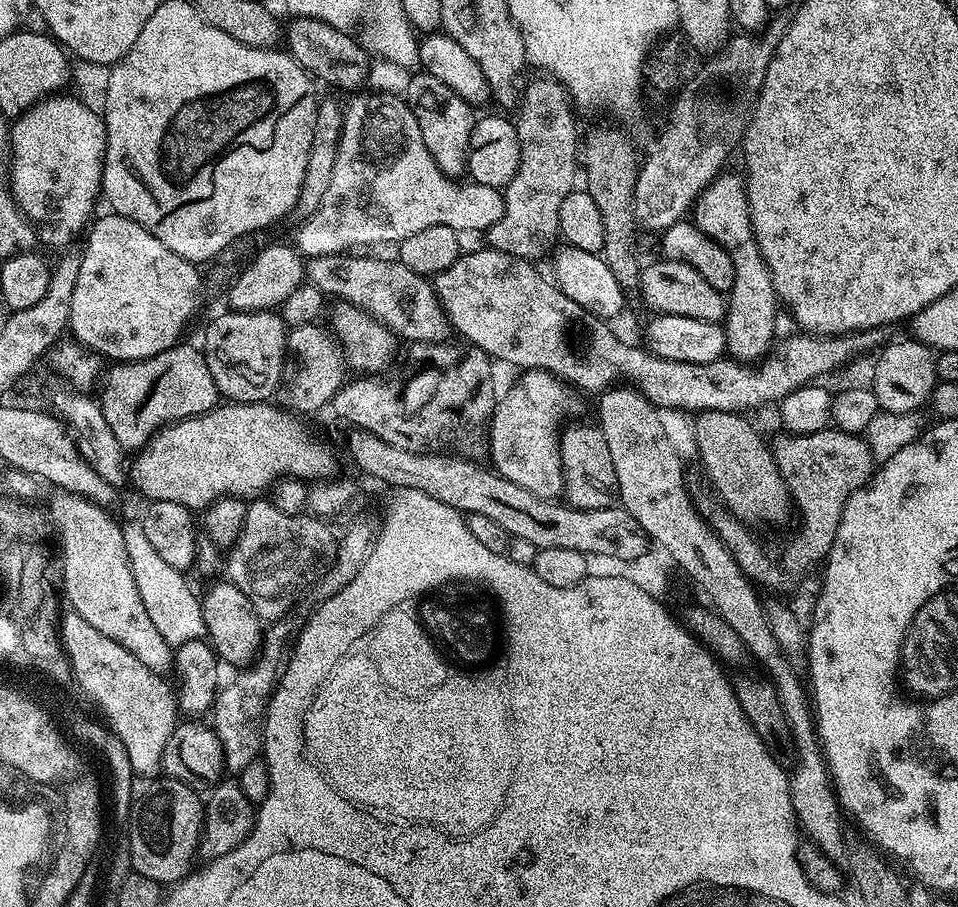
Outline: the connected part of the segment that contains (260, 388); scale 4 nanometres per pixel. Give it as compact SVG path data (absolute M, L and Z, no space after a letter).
M224 310L204 328L202 351L210 374L214 374L216 389L225 401L238 404L258 404L268 402L276 395L280 377L284 375L286 363L286 325L275 311L271 312L234 312Z

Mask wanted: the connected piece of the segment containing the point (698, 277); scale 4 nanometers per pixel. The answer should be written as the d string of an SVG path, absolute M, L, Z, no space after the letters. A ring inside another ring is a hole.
M657 258L653 264L645 263L640 270L638 287L640 300L649 308L649 313L678 318L698 318L711 324L720 324L726 311L725 293L714 290L694 266L686 266L686 262Z

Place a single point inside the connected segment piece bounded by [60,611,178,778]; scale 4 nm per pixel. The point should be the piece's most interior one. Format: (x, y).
(141, 708)

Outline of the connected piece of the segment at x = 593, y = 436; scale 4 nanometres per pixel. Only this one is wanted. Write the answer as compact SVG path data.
M580 424L577 428L565 427L560 433L560 464L564 468L563 499L570 508L582 510L602 510L613 507L619 501L618 474L614 474L614 458L610 458L610 446L606 446L606 438L599 427Z

